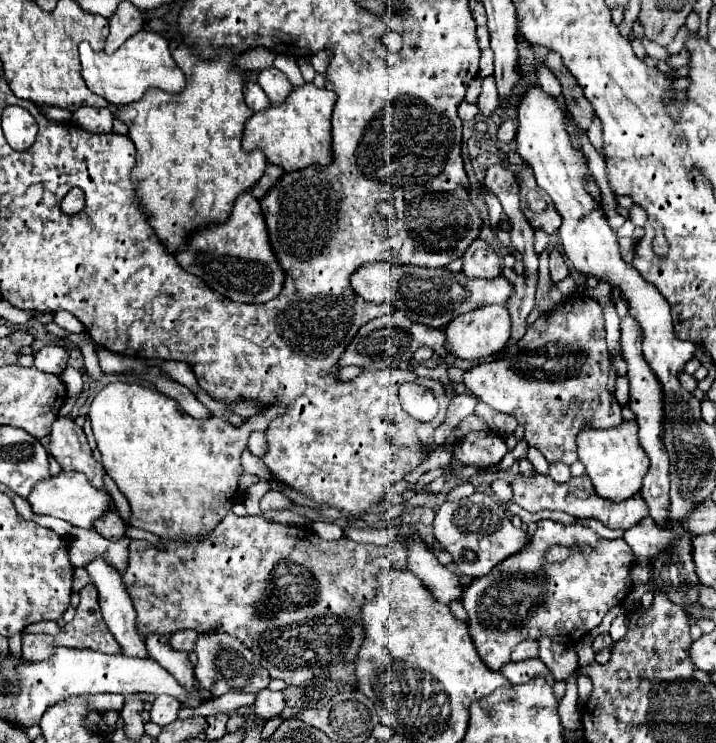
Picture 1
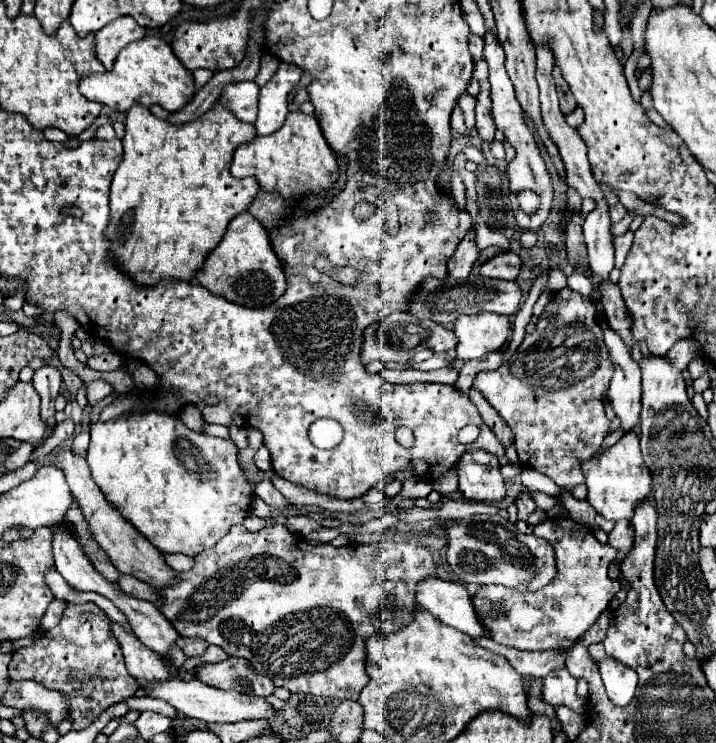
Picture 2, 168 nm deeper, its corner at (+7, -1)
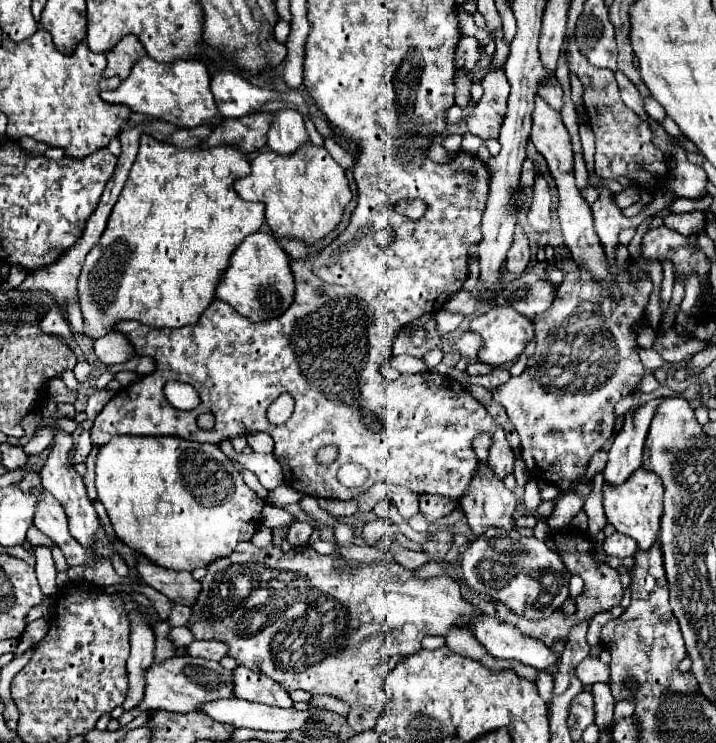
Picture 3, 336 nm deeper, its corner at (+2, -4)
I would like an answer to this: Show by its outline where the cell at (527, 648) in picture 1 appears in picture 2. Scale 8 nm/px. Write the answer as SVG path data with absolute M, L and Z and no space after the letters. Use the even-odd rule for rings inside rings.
M499 643L491 645L495 647L493 651L509 659L523 677L547 677L551 671L565 667L565 651L519 651Z

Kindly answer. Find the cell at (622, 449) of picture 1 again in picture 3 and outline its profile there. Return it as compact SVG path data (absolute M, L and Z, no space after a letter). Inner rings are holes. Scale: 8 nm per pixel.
M636 470L624 484L612 486L604 484L604 510L608 522L622 534L632 536L642 550L648 550L656 538L660 528L660 516L662 516L662 492L664 486L656 474L650 474L650 470Z

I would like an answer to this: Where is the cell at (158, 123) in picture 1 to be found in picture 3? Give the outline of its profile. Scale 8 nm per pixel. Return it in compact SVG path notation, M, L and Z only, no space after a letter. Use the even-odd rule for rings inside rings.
M142 134L140 138L140 150L136 156L136 162L132 164L132 170L128 174L128 180L120 192L118 202L114 204L114 210L108 218L108 226L98 242L98 246L94 246L84 262L84 268L80 272L78 278L78 294L80 294L80 308L82 308L82 316L84 316L84 334L90 338L100 338L106 336L108 332L114 330L114 324L118 320L138 320L142 324L150 324L156 328L180 328L192 322L198 322L200 314L208 308L208 304L214 298L214 290L216 284L222 276L222 270L226 270L228 266L228 258L232 254L232 250L238 246L238 242L242 242L248 234L252 234L254 230L258 230L264 222L264 204L262 202L244 202L238 198L236 190L234 190L234 180L242 178L250 174L250 158L244 150L236 148L236 144L222 144L222 146L212 146L212 148L192 148L192 150L180 150L178 146L160 142L156 138L152 138L150 134Z

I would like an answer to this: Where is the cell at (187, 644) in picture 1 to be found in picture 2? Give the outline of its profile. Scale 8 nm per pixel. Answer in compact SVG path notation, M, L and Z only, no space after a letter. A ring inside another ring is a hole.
M179 637L177 639L177 645L183 649L183 653L187 655L187 657L199 657L199 655L203 655L205 653L205 649L209 647L203 639L199 639L199 637Z

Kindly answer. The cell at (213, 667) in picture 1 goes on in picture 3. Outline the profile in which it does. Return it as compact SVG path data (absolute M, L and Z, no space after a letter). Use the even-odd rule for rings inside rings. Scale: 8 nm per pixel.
M238 666L232 674L234 674L234 696L238 698L280 708L290 708L294 704L280 684L272 682L272 678L260 672Z

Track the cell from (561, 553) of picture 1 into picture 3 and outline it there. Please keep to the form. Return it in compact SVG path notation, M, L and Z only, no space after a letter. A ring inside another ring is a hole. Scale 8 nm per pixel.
M488 528L486 534L470 542L462 554L462 574L470 588L504 602L516 614L526 614L532 620L550 616L570 596L570 572L566 572L558 552L550 550L538 538L520 536L516 530Z

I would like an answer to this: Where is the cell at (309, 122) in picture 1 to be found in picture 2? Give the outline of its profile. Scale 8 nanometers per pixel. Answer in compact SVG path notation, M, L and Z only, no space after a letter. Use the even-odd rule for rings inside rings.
M297 111L289 113L285 125L273 135L255 137L251 143L239 147L231 163L231 175L237 179L255 175L261 191L279 193L285 201L299 201L309 193L319 195L331 189L339 179L339 165L317 119Z

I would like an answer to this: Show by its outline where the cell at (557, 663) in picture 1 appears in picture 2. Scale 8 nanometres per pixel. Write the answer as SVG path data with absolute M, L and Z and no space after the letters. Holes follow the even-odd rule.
M567 669L551 673L547 675L547 679L543 679L543 699L553 707L565 705L575 713L585 713L589 709L589 701L577 695L575 685L577 685L577 679L571 677Z

